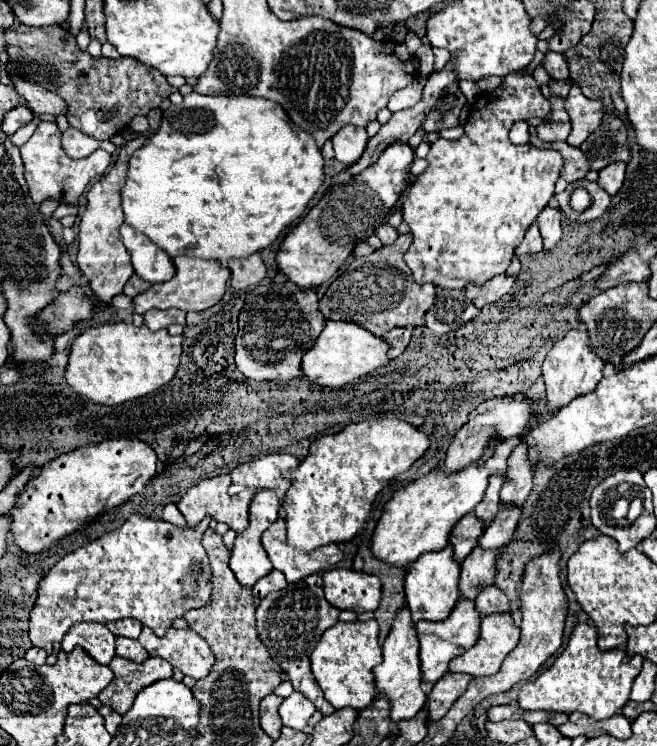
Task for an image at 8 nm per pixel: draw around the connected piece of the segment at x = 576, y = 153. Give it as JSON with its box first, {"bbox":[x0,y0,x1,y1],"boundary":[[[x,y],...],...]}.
{"bbox":[536,141,590,183],"boundary":[[[540,141],[540,143],[536,143],[536,147],[552,147],[552,149],[556,149],[564,157],[564,167],[562,167],[562,173],[560,175],[568,183],[586,177],[586,173],[590,171],[590,163],[584,157],[584,153],[578,147],[568,145],[566,141],[562,141],[562,143],[542,143]]]}

